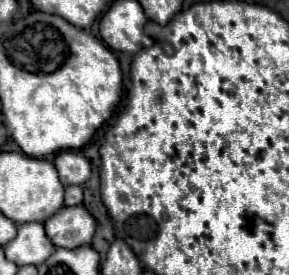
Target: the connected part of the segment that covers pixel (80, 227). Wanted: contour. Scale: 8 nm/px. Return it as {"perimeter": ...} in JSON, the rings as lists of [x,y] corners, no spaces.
{"perimeter":[[[63,206],[45,222],[45,232],[55,246],[77,248],[91,244],[95,226],[95,218],[85,210],[85,206]]]}

